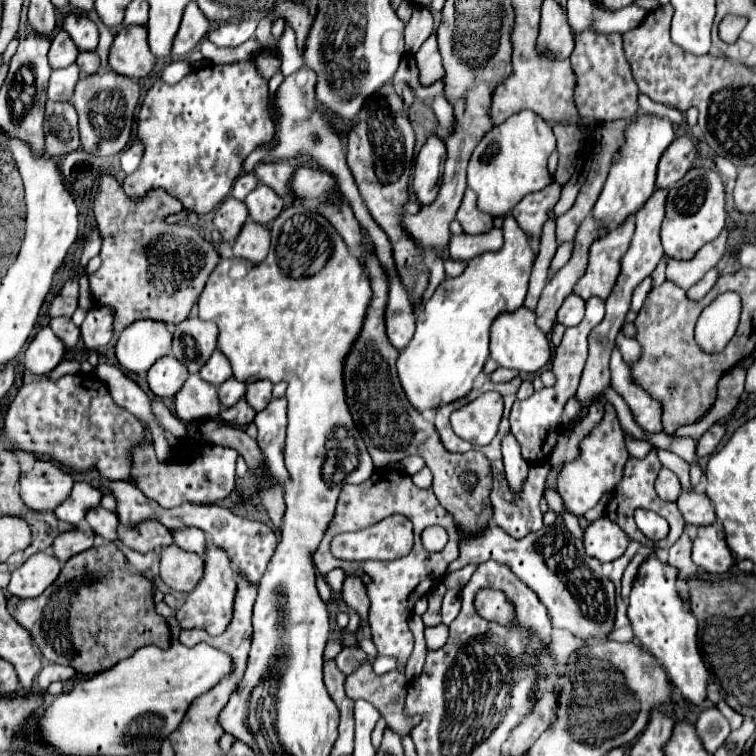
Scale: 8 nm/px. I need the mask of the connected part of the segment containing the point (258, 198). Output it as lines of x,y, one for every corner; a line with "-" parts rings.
258,185
244,199
244,203
250,211
250,217
262,225
268,225
270,221
274,221
276,215
280,215
280,211
284,209
284,199
276,195
268,185

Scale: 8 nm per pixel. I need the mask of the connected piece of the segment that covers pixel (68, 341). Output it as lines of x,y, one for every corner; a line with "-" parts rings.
52,317
52,319
50,319
50,327
52,327
52,331
64,341
64,345
66,345
68,349
72,349
72,347
78,343
80,329
72,323
70,317

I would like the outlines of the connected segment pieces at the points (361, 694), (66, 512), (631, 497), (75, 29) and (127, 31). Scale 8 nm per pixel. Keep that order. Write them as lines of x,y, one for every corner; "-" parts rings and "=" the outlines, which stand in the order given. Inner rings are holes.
364,661
352,675
346,677
346,683
344,683
344,689
346,689
346,695
350,699
368,699
380,713
382,717
386,719
388,727
398,733
400,737
406,737
408,731
412,731
412,727
418,723
418,717
416,715
404,715
404,695
408,693
408,681
402,673
402,671
392,671
392,673
386,673
382,677
374,675
372,673
372,667
368,661
=
78,481
78,483
74,483
70,497
64,503
60,503
54,509
54,513
60,521
66,521
66,523
78,527
84,521
86,511
100,503
100,497
102,497
102,491
98,487
94,487
88,481
=
652,447
652,451
650,451
644,459
628,457
626,467
624,467
624,477
622,477
622,481
618,483
618,487
616,487
616,491
614,491
612,499
610,499
610,503
608,503
608,507
606,507
606,515
608,515
614,523
618,523
620,529
624,529
630,539
636,539
636,541
640,541
640,543
644,543
644,545
648,545
648,547
664,547
664,549
670,549
670,547
680,539
680,535
682,535
682,531
684,531
684,519
682,519
682,515
680,515
680,511
678,511
678,507
676,507
676,501
662,501
662,499
658,497
658,493
654,491
654,481
656,481
660,469
662,469
662,463
660,463
660,459
658,459
658,455
656,455
656,447
-
638,507
656,511
658,515
662,515
662,517
670,523
670,533
668,533
666,539
662,539
662,541
658,541
658,543
650,543
648,539
644,539
644,535
640,535
640,531
638,531
636,525
634,525
634,515
632,515
634,509
638,509
=
72,13
64,19
64,31
72,37
80,51
96,51
98,47
98,27
84,13
=
124,27
110,49
110,67
126,77
146,77
156,63
148,47
146,27

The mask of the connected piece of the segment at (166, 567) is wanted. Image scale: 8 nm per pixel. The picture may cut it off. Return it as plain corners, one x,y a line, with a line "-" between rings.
176,545
164,547
160,551
160,577
162,581
174,589
190,593
196,583
200,583
204,573
204,561
188,551
182,551

